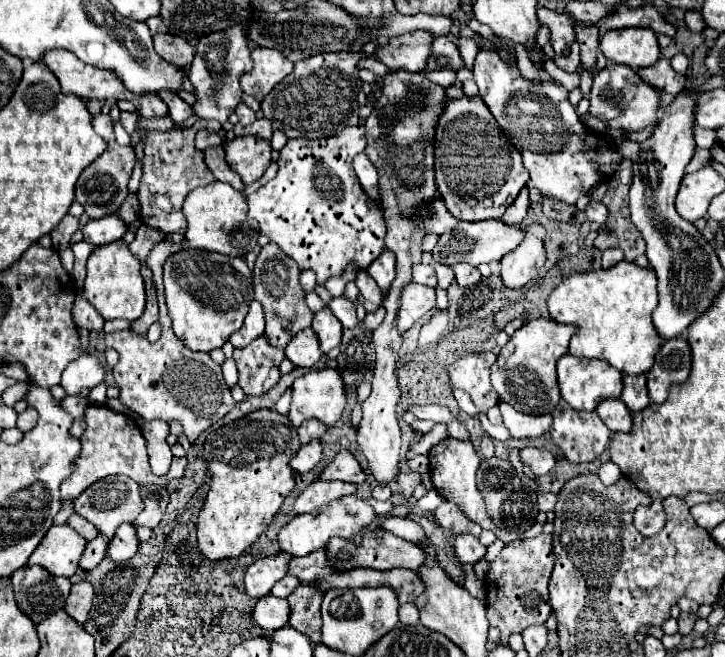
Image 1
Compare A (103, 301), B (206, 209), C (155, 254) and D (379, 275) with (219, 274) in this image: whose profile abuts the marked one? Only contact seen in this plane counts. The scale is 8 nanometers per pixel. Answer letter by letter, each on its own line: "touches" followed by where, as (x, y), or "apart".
A: apart
B: touches (214, 251)
C: touches (166, 259)
D: apart

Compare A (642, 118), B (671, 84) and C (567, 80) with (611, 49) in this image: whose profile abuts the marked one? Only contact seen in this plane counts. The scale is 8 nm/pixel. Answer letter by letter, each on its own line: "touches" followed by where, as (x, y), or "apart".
A: touches (623, 64)
B: touches (648, 66)
C: apart

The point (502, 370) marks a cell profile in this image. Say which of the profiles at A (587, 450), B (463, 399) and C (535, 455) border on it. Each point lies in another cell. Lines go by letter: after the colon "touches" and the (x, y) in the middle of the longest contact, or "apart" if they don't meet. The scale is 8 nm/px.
A: touches (555, 406)
B: apart
C: apart

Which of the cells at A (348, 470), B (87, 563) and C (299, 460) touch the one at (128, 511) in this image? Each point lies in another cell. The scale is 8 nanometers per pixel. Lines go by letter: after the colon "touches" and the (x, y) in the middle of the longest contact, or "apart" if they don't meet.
A: apart
B: touches (105, 536)
C: apart

